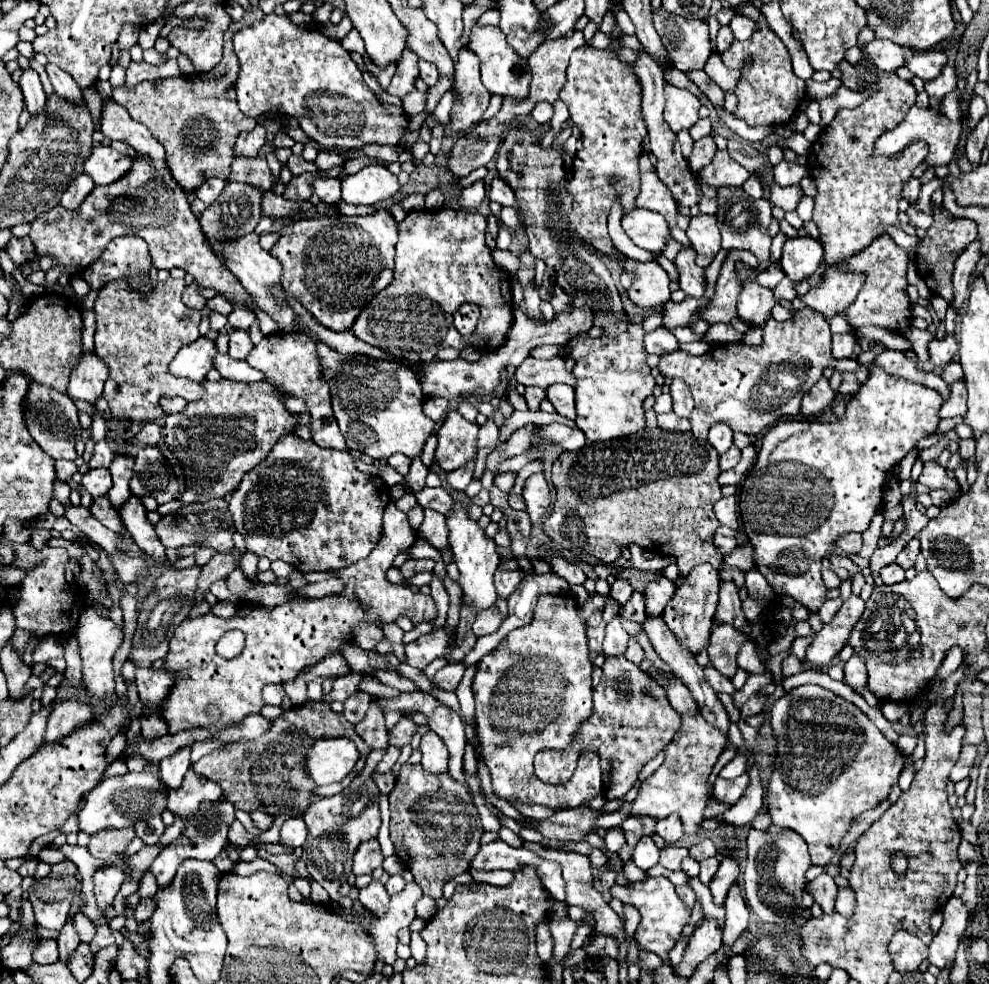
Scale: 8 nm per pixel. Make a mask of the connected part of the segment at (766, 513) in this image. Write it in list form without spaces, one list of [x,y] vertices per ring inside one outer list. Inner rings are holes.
[[[873,369],[867,383],[861,385],[861,391],[847,403],[845,417],[835,423],[785,419],[761,437],[757,461],[741,487],[739,509],[745,533],[755,549],[755,567],[777,593],[791,595],[809,611],[817,611],[819,605],[823,605],[827,595],[827,587],[821,579],[823,557],[839,533],[863,533],[869,529],[871,517],[881,511],[887,471],[897,465],[919,439],[935,433],[941,405],[943,397],[935,389],[911,381],[897,381],[881,369]]]

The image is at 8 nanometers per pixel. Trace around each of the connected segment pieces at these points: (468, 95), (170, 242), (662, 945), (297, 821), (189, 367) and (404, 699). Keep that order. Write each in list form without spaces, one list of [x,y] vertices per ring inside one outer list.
[[[469,47],[461,49],[455,63],[455,87],[461,95],[461,105],[451,111],[451,123],[447,125],[447,129],[451,131],[467,131],[483,119],[491,93],[481,83],[479,69],[479,57]]]
[[[141,155],[133,157],[131,169],[121,179],[117,179],[113,185],[95,187],[77,209],[65,209],[57,205],[51,211],[41,213],[31,223],[29,237],[37,247],[37,255],[53,257],[57,261],[47,271],[45,287],[57,283],[61,275],[81,275],[91,263],[101,257],[105,247],[121,235],[143,237],[149,245],[149,253],[157,269],[169,271],[173,267],[181,267],[193,275],[199,285],[211,287],[227,297],[233,307],[255,307],[253,297],[245,293],[237,277],[233,277],[233,273],[225,269],[217,257],[213,257],[209,243],[201,233],[199,219],[193,215],[187,195],[181,185],[177,185],[171,171],[153,169],[153,161]]]
[[[651,877],[647,881],[637,881],[631,887],[613,885],[609,891],[611,891],[613,897],[619,897],[623,903],[631,903],[631,905],[635,905],[639,909],[641,923],[639,923],[639,927],[635,931],[635,941],[641,945],[641,949],[653,951],[665,963],[669,963],[667,951],[679,941],[683,927],[691,919],[691,909],[687,909],[685,903],[679,899],[679,895],[675,893],[673,883],[669,879],[665,879],[665,877]]]
[[[289,817],[281,827],[281,845],[285,847],[301,847],[307,839],[307,825],[301,817]]]
[[[201,335],[197,341],[183,347],[175,355],[173,363],[169,365],[169,371],[177,377],[189,377],[193,381],[203,381],[205,375],[213,369],[213,359],[217,353],[219,351],[217,351],[215,339]]]
[[[413,691],[413,693],[401,693],[399,699],[377,699],[377,703],[387,709],[397,711],[421,711],[427,717],[427,725],[431,731],[435,731],[443,743],[449,749],[449,775],[455,781],[465,783],[465,769],[463,769],[463,753],[465,753],[465,727],[461,717],[445,703],[441,703],[431,693]]]

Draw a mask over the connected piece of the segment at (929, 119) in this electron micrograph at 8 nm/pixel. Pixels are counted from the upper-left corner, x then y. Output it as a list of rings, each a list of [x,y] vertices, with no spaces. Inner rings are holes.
[[[913,107],[909,109],[907,117],[901,121],[899,127],[891,129],[891,131],[885,131],[877,141],[875,141],[875,149],[873,149],[873,155],[891,155],[891,153],[897,153],[901,149],[905,149],[909,143],[917,141],[917,139],[923,139],[927,145],[929,145],[929,155],[925,157],[925,161],[931,165],[931,167],[937,167],[937,165],[947,165],[953,157],[953,151],[955,151],[955,145],[959,141],[959,135],[961,135],[961,123],[955,123],[955,121],[949,121],[949,119],[939,119],[933,109],[921,109],[921,107]]]

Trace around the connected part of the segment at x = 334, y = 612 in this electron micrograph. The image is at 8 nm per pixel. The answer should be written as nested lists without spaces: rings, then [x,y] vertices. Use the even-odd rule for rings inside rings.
[[[389,503],[383,515],[383,535],[373,549],[373,553],[365,561],[357,561],[355,565],[349,565],[345,569],[333,571],[335,579],[341,579],[345,583],[343,591],[339,595],[327,595],[321,599],[309,599],[309,601],[289,601],[283,605],[277,605],[273,609],[257,607],[253,609],[251,605],[241,603],[237,607],[237,615],[233,619],[221,619],[213,613],[207,613],[205,617],[197,619],[185,619],[173,633],[169,641],[169,653],[165,657],[165,667],[173,669],[177,673],[177,685],[173,687],[173,693],[169,695],[169,701],[165,703],[165,721],[169,721],[169,733],[179,733],[185,729],[197,729],[205,727],[211,731],[219,731],[231,725],[243,723],[243,719],[251,713],[259,713],[263,707],[261,699],[261,689],[269,683],[285,683],[291,681],[299,675],[301,669],[309,665],[317,665],[329,655],[341,655],[341,645],[343,643],[355,643],[355,625],[359,623],[371,623],[371,625],[383,625],[383,623],[395,623],[399,617],[411,619],[415,625],[435,621],[437,617],[437,607],[431,595],[423,593],[413,593],[407,585],[397,585],[387,579],[387,571],[393,565],[393,559],[407,551],[413,543],[417,541],[417,531],[409,525],[407,513],[399,511],[395,503]],[[231,629],[239,629],[245,635],[245,647],[241,655],[235,659],[225,659],[217,655],[215,645],[219,637]],[[207,705],[217,705],[221,709],[221,723],[209,725],[205,711]]]

